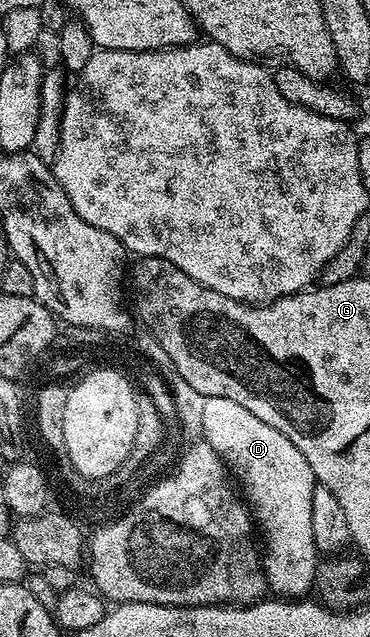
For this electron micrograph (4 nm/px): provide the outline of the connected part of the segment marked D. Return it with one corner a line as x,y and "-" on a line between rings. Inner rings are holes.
206,397
200,433
238,482
262,534
262,560
269,590
280,599
311,594
316,584
318,554
310,528
310,499
314,499
318,482
310,463
306,463
306,455
282,431
263,423
232,399

